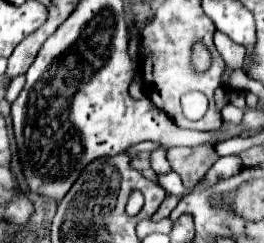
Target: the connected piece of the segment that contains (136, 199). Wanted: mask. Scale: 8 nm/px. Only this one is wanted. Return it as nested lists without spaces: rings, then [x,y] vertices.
[[[133,190],[131,192],[131,198],[129,198],[129,202],[127,202],[127,214],[135,216],[135,214],[141,210],[143,204],[144,198],[141,192],[138,190]]]

